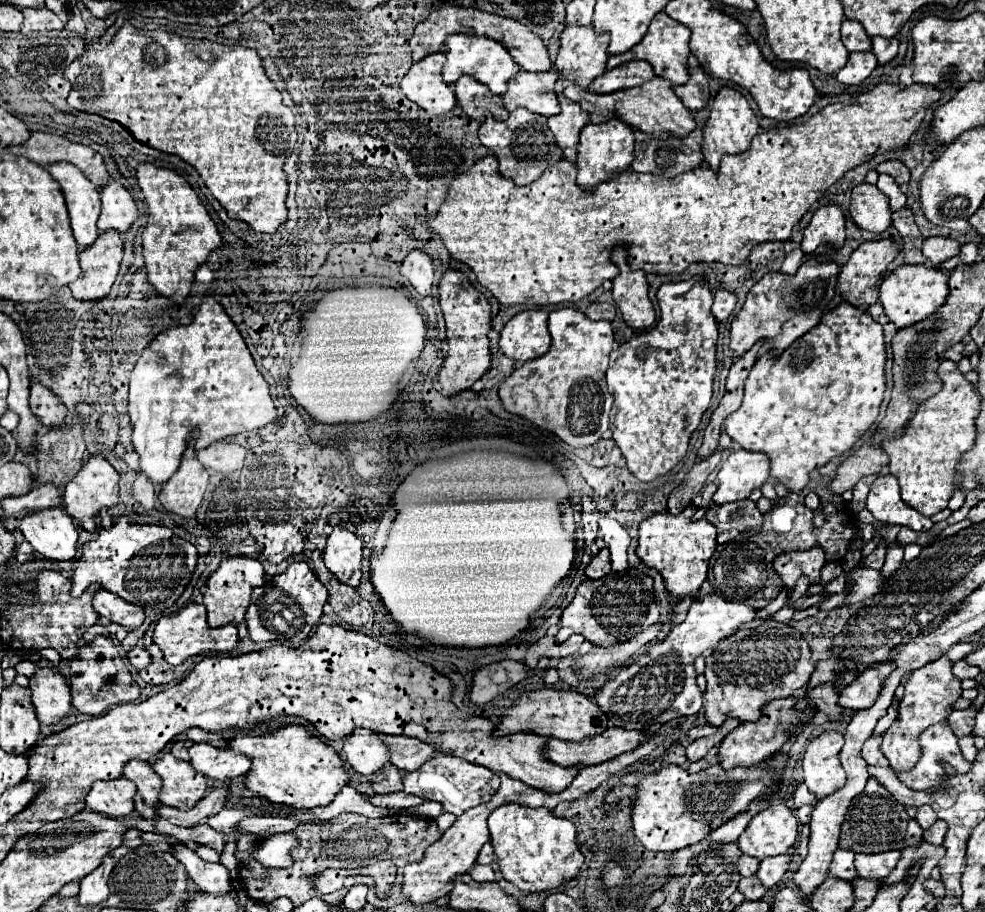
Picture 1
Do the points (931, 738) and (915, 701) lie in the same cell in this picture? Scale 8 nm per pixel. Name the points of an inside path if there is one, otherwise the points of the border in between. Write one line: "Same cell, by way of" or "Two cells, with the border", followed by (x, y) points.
Two cells, with the border (895, 772), (913, 769), (922, 756), (922, 748), (920, 746), (921, 734), (928, 727), (945, 722)

